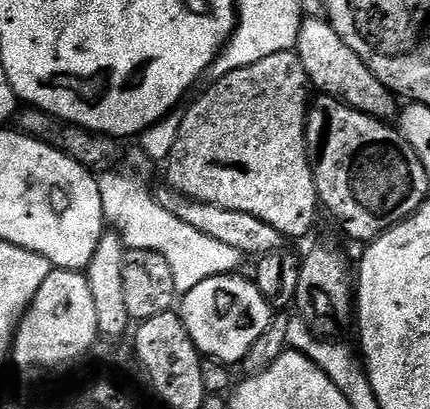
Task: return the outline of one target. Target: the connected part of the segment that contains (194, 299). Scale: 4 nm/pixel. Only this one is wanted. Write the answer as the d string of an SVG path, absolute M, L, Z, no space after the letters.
M217 274L192 288L192 292L185 294L180 302L182 322L188 328L188 336L192 336L199 354L223 364L241 363L272 326L271 303L249 277L238 277Z

